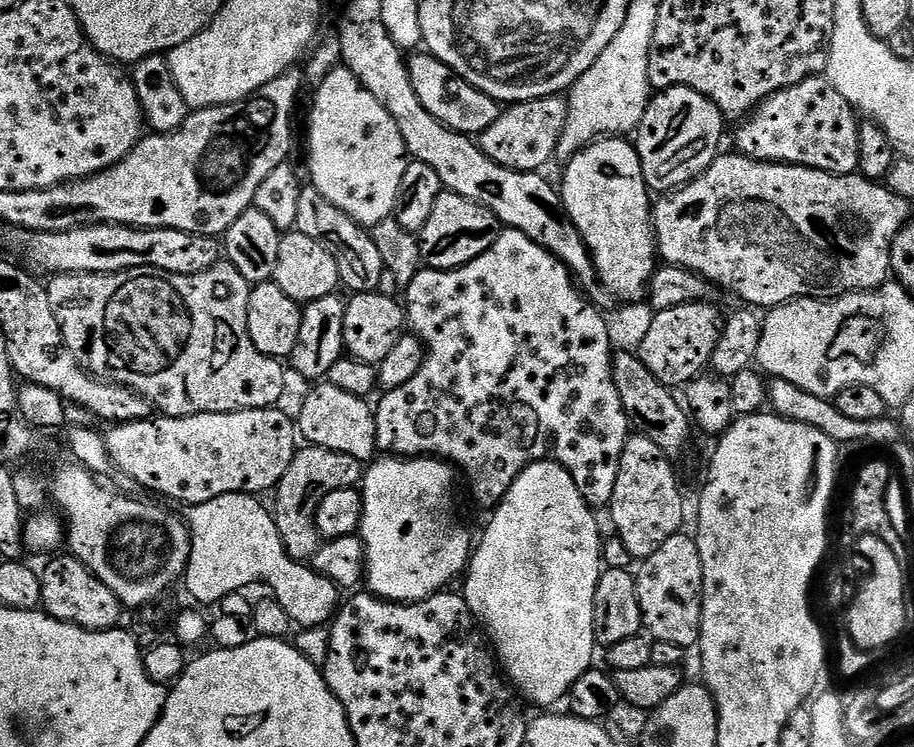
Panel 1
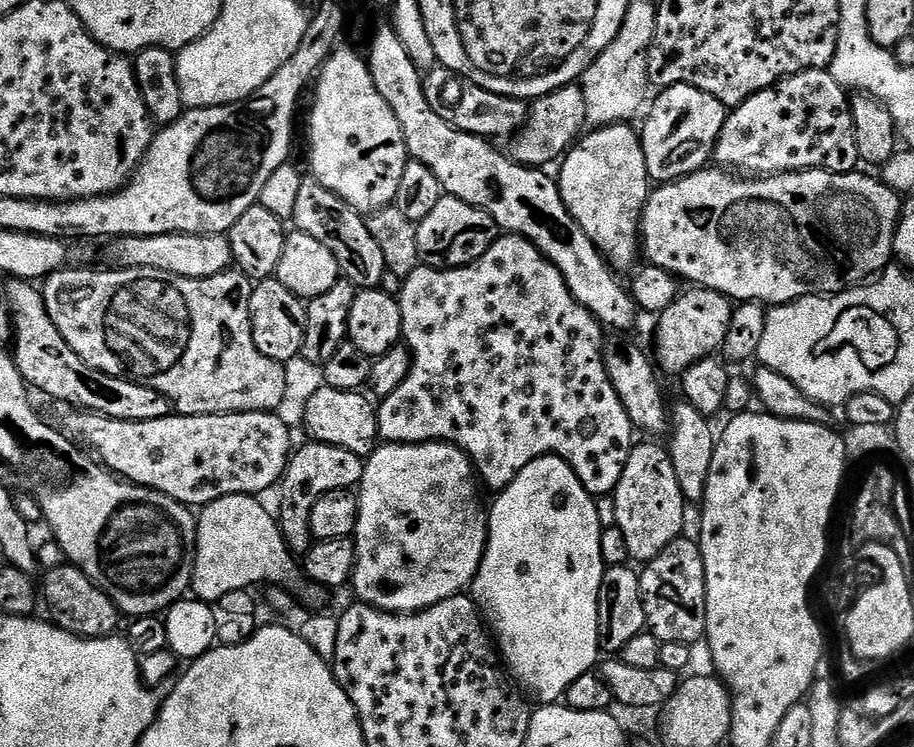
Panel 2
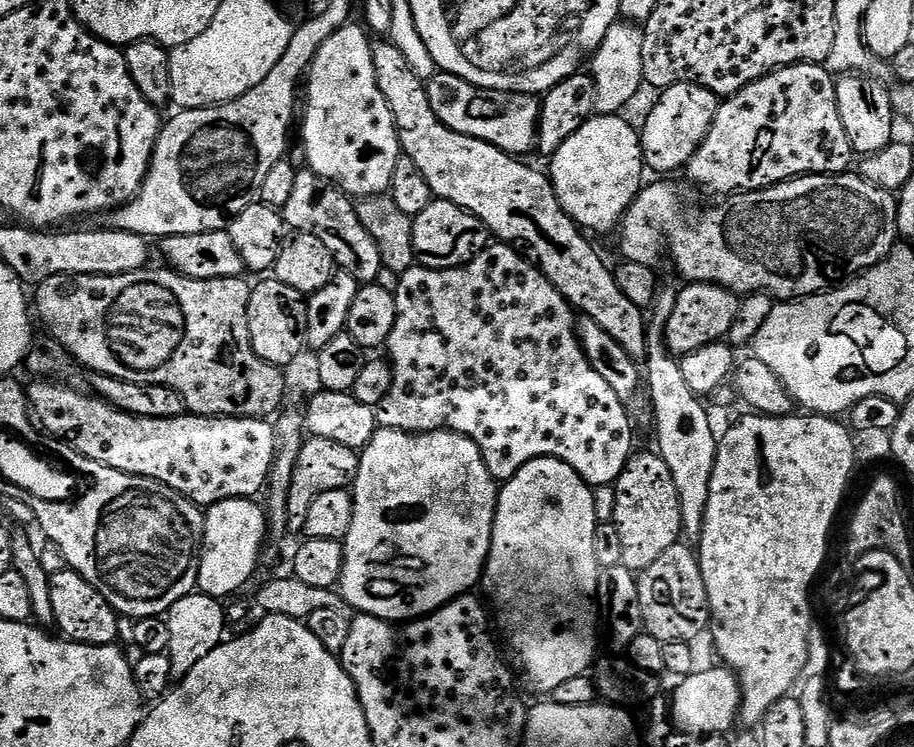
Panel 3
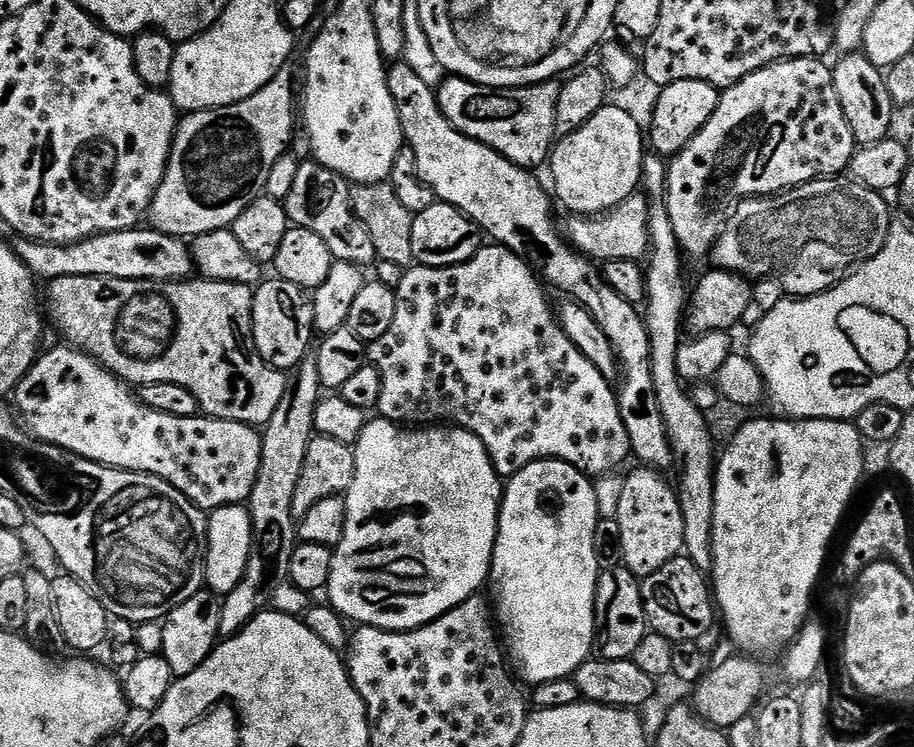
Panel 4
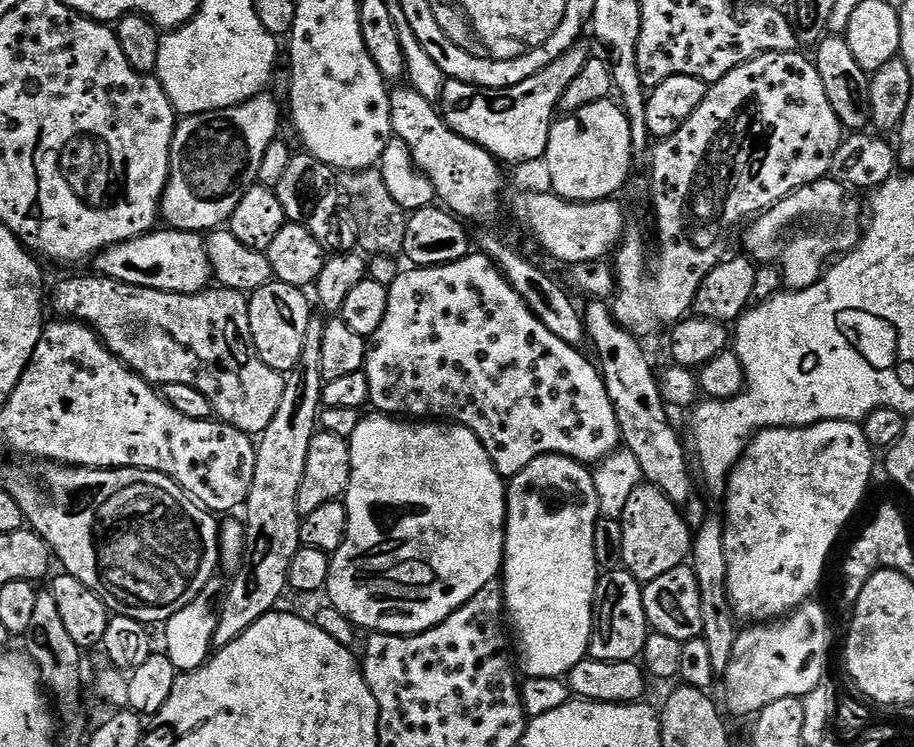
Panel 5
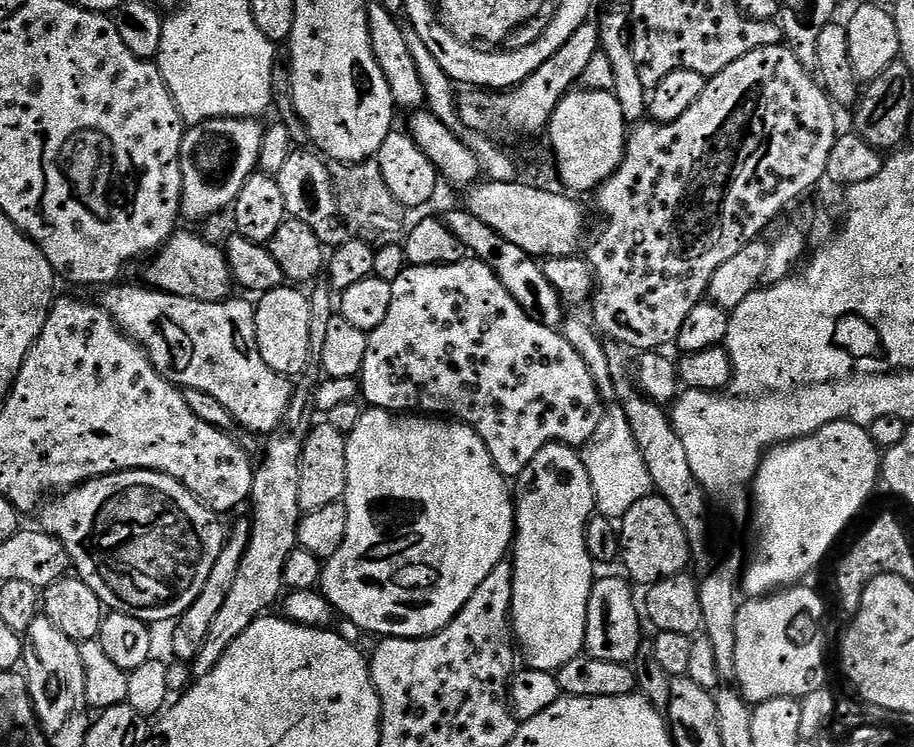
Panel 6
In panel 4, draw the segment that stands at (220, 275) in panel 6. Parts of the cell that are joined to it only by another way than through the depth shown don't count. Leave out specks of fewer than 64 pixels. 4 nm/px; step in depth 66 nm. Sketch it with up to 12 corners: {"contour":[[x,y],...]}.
{"contour":[[148,226],[15,241],[33,277],[179,282],[189,245]]}

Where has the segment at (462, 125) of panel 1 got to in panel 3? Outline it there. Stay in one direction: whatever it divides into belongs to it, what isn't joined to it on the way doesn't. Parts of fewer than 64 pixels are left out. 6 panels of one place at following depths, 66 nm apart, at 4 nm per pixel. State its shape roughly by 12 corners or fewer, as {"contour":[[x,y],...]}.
{"contour":[[449,72],[426,82],[450,130],[524,158],[540,96],[486,90]]}

